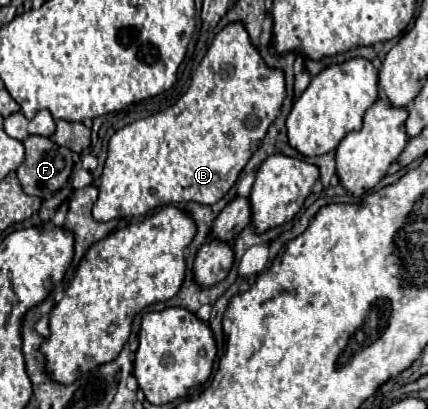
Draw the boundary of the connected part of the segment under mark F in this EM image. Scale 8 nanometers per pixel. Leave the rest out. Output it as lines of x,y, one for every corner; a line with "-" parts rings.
28,136
24,148
26,160
16,174
26,194
44,200
66,186
74,168
74,156
68,148
56,146
46,136

